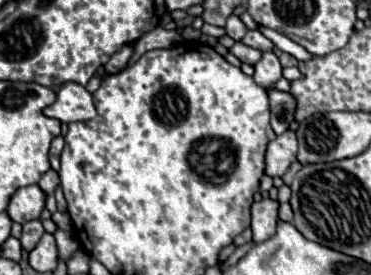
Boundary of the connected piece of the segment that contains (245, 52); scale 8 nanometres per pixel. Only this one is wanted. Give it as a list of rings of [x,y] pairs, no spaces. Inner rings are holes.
[[[236,42],[236,44],[230,48],[230,52],[232,52],[240,62],[246,62],[246,64],[252,64],[252,66],[254,66],[254,64],[260,60],[260,56],[262,56],[260,50],[254,50],[254,48],[250,48],[250,46],[242,44],[242,42]]]

